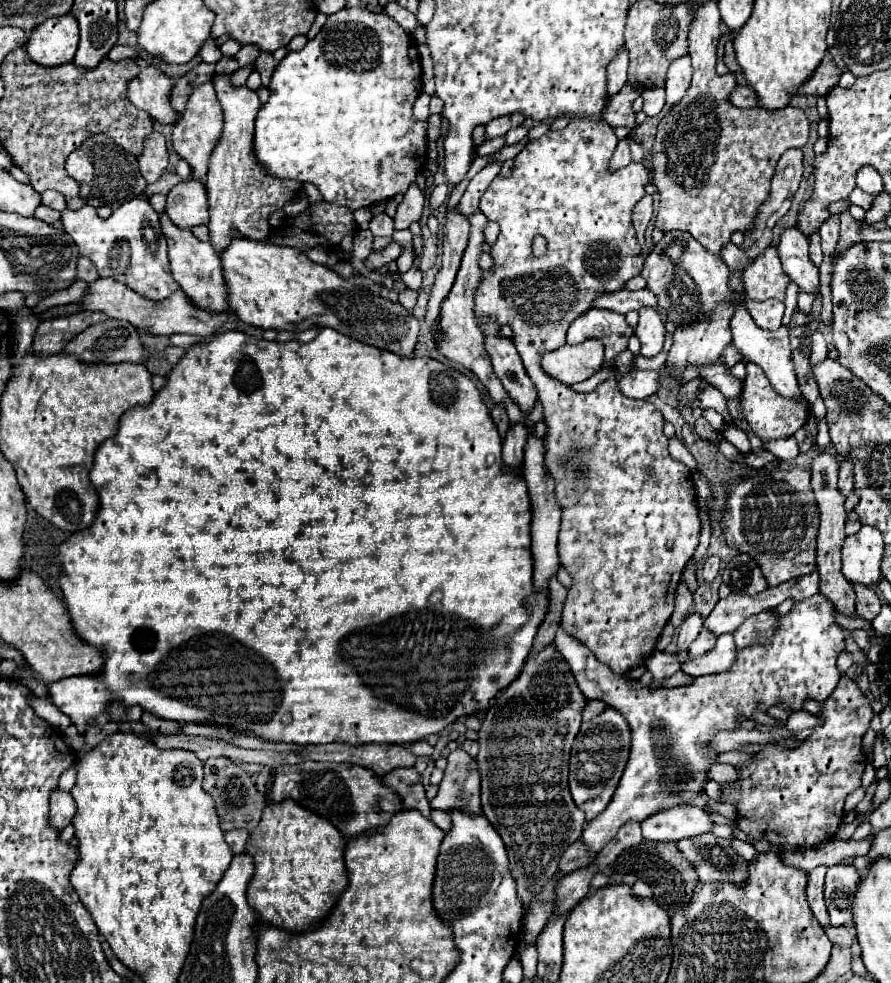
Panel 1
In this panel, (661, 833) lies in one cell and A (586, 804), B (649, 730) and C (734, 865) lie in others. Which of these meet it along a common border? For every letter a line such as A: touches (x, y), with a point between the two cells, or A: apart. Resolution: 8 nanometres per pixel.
A: apart
B: touches (666, 809)
C: touches (693, 835)

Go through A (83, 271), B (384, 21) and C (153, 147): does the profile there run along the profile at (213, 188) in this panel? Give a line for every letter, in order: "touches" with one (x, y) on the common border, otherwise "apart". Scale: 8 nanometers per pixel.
A: apart
B: touches (260, 164)
C: apart

